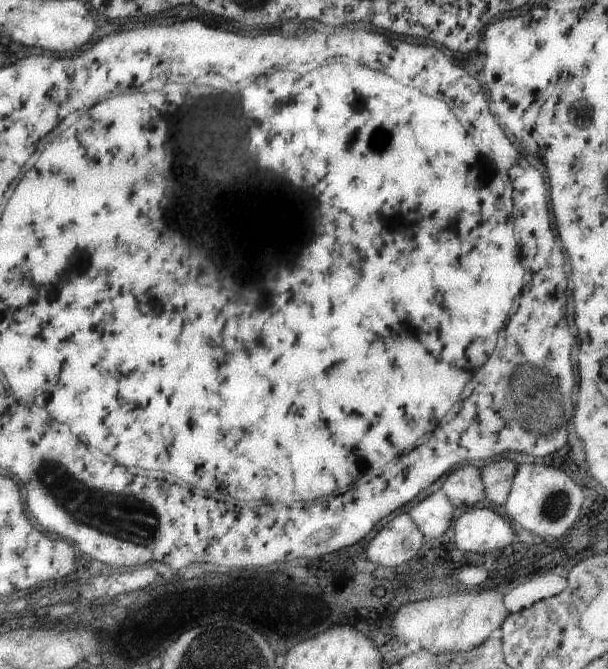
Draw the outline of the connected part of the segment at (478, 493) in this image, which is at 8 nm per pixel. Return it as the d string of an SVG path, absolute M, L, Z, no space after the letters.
M464 466L456 470L446 486L443 486L446 494L450 496L457 508L463 506L475 506L484 500L484 481L480 480L480 470L476 466Z

